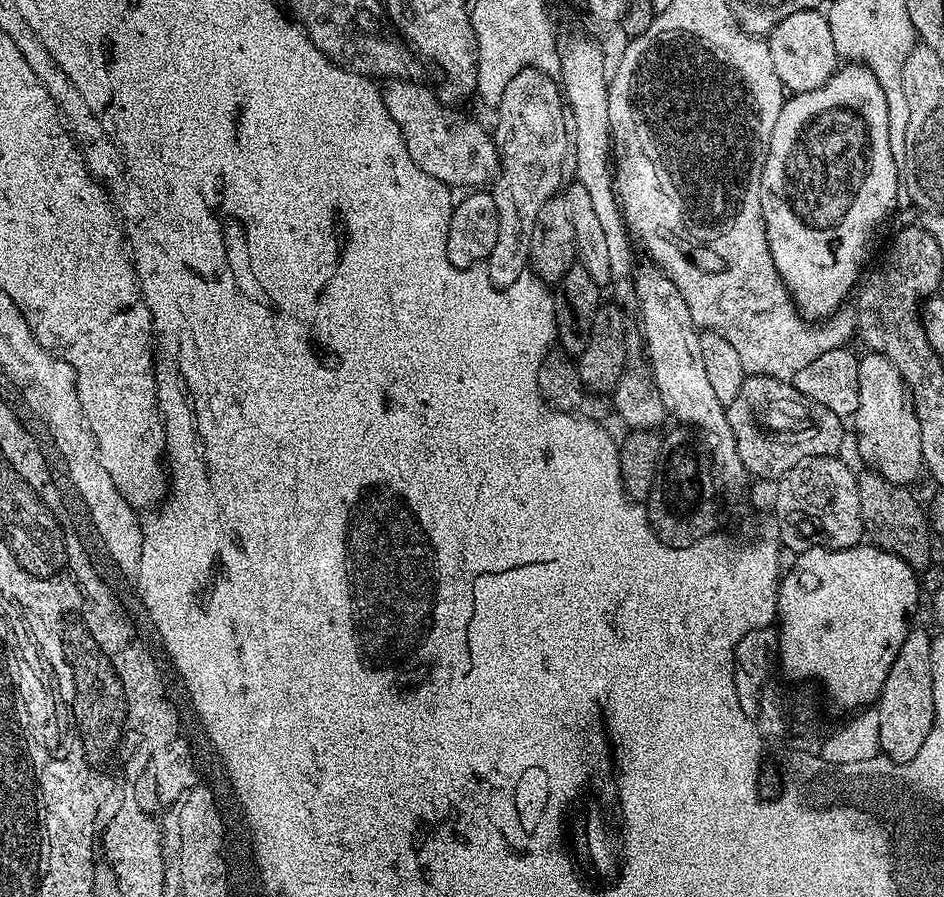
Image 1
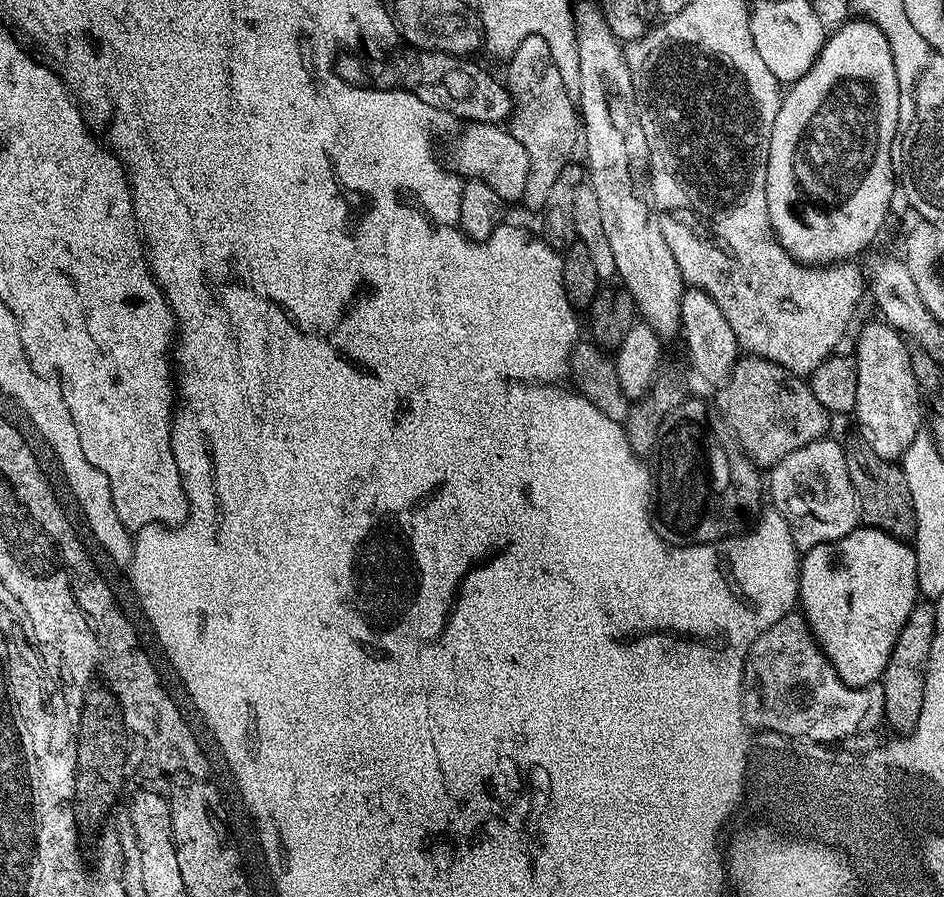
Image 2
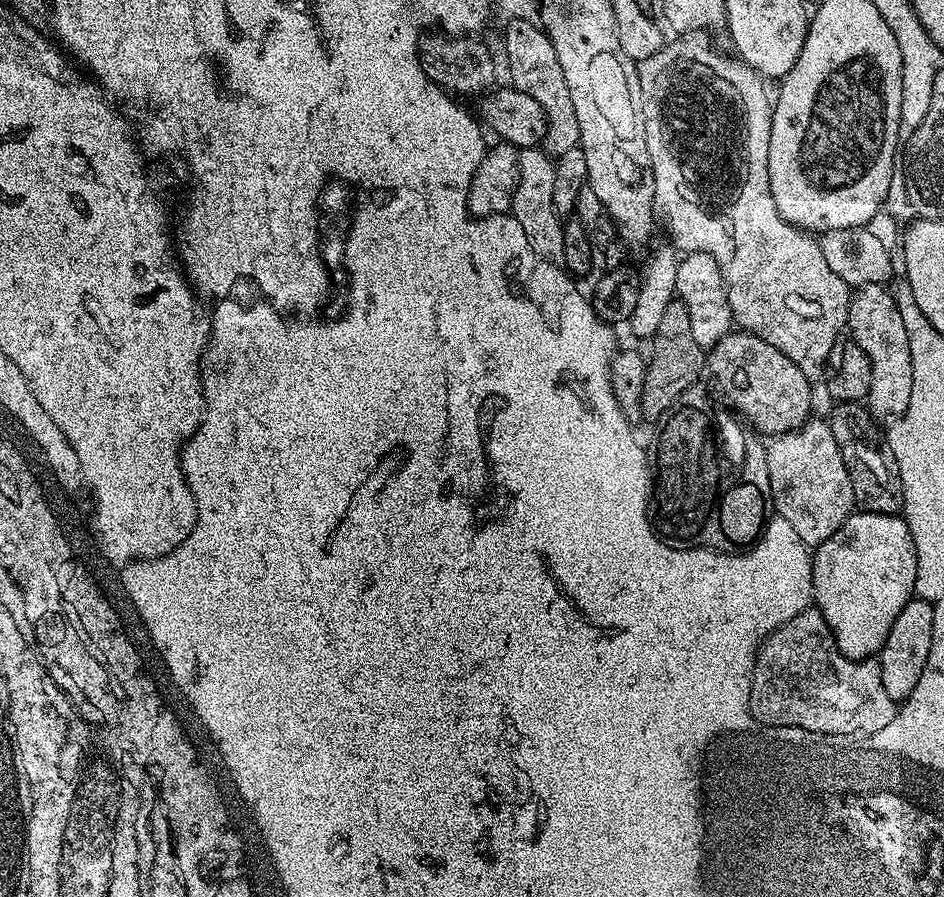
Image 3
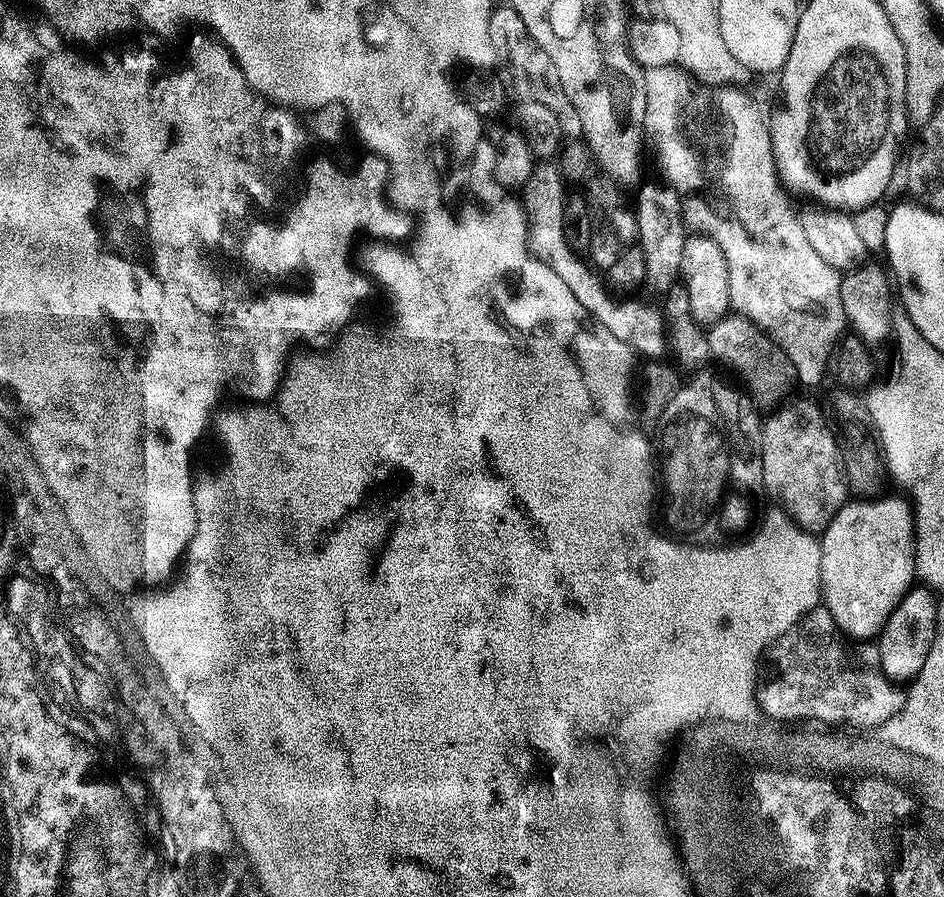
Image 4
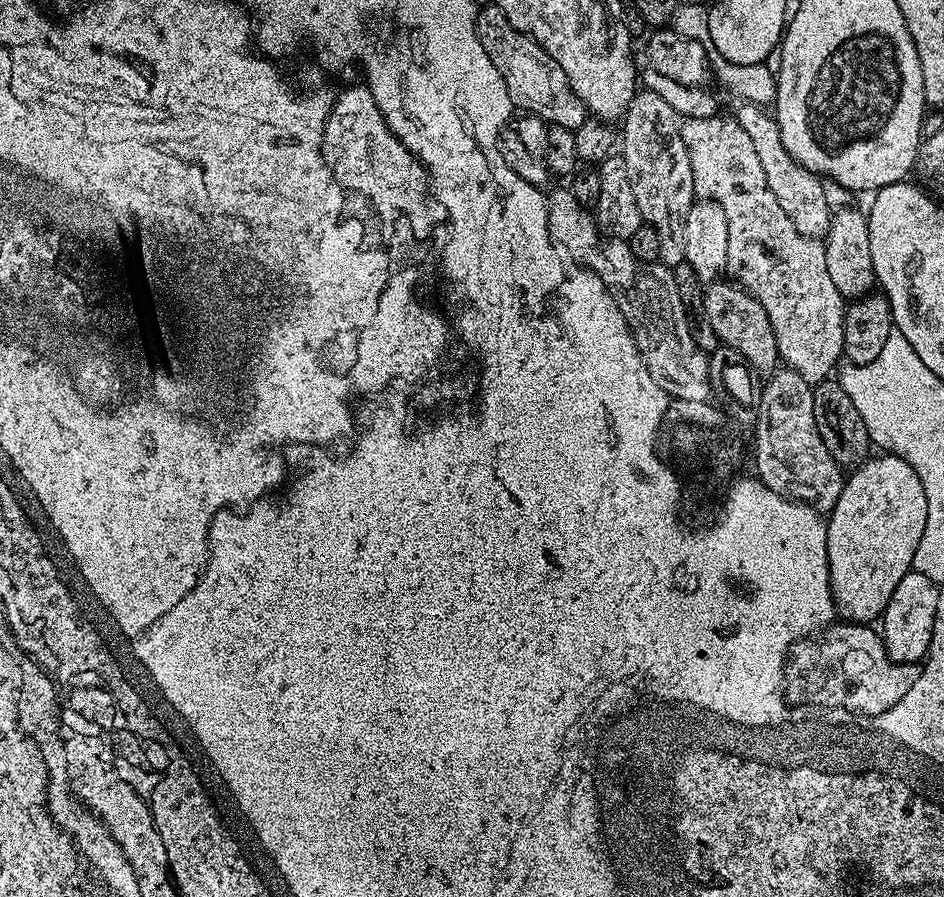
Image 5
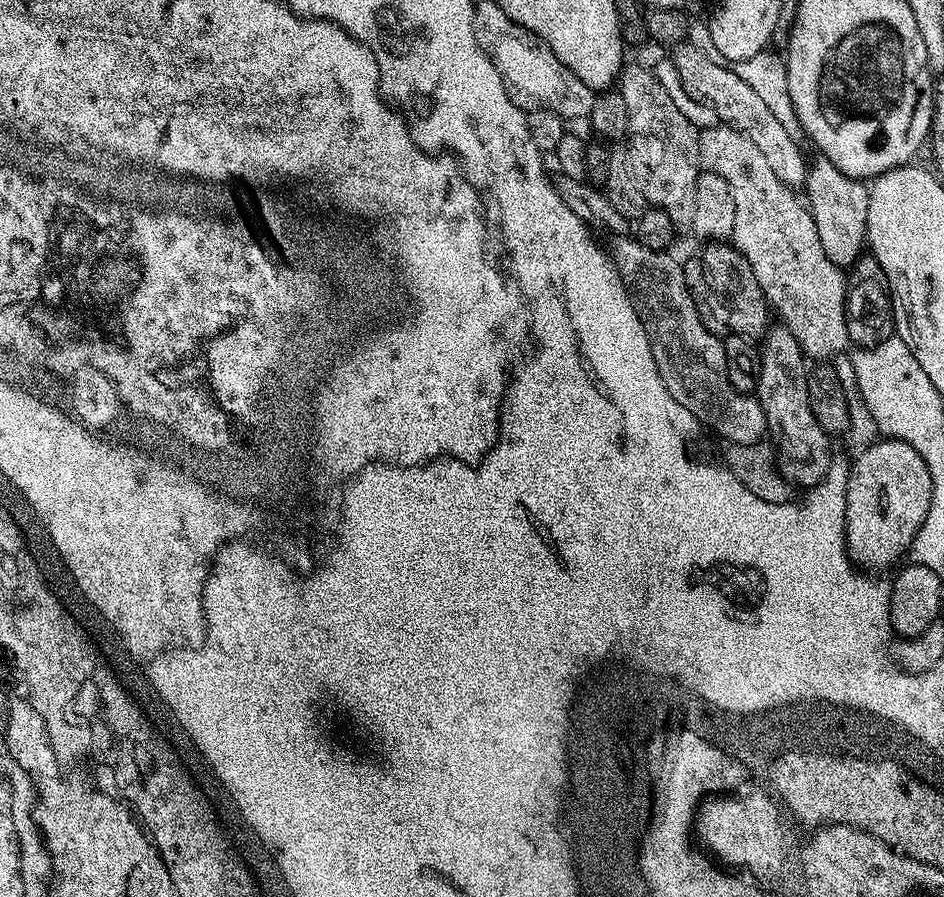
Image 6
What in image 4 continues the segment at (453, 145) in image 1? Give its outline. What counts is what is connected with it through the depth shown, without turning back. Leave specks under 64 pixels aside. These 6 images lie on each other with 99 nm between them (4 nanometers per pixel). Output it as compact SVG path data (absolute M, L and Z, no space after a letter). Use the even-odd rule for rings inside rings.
M540 163L533 167L529 180L522 187L522 203L525 218L528 220L529 249L537 259L554 270L554 274L562 278L573 297L581 303L596 324L614 334L626 347L657 354L660 348L668 343L663 311L657 305L655 308L644 300L615 300L608 293L609 285L602 279L601 273L581 253L575 252L562 234L562 214L566 199L566 181L563 174L555 163Z

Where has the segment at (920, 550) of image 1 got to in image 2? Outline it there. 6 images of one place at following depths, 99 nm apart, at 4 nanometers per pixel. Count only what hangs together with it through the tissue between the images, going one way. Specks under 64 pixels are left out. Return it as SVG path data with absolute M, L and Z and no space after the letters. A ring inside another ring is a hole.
M859 438L844 444L846 470L856 491L856 504L860 508L859 523L866 528L877 528L894 538L908 542L916 534L916 515L910 498L910 486L906 486L903 467L893 466L878 458Z

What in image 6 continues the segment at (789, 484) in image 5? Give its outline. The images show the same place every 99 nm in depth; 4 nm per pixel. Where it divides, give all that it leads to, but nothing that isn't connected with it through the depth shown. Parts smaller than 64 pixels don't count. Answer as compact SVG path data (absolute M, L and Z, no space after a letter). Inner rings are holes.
M773 323L762 337L758 364L760 405L763 409L768 409L769 419L772 420L776 433L781 435L784 470L788 479L802 482L804 488L810 488L826 474L833 453L828 450L828 433L822 430L822 426L818 426L810 410L808 368L804 351L798 346L798 338L794 338L794 334L790 334L790 330L783 324Z

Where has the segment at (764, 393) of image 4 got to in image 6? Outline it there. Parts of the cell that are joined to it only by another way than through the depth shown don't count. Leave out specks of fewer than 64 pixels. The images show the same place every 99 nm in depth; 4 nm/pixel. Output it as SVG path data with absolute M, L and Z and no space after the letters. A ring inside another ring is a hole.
M708 242L703 247L702 259L711 299L724 317L728 332L753 342L759 341L770 327L770 309L768 300L762 294L762 286L758 286L758 278L754 278L750 262L746 262L746 258L731 242Z

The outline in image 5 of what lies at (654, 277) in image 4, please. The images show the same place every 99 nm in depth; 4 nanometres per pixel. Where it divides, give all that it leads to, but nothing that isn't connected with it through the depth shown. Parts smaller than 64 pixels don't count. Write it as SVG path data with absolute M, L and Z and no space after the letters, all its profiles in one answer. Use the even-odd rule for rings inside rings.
M647 90L637 91L622 117L622 163L630 174L630 186L638 202L640 219L658 234L660 263L683 264L686 254L686 214L690 214L696 191L690 170L690 154L682 138L682 117L675 108Z

